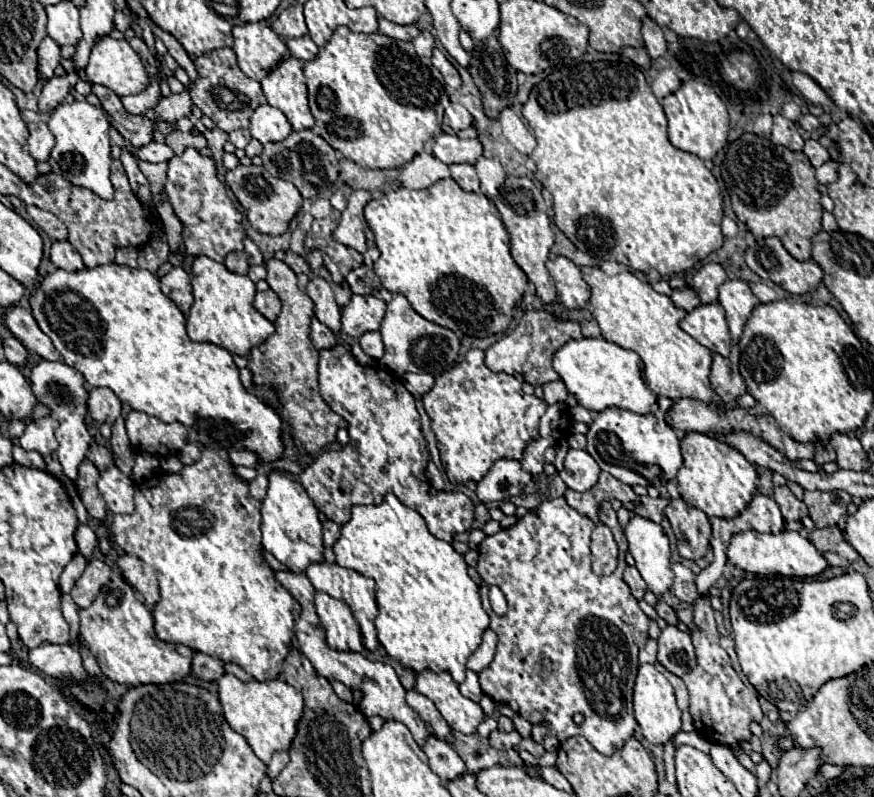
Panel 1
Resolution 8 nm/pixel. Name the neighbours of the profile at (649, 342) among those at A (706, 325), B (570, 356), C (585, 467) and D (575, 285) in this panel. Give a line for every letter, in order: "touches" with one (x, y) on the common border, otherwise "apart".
A: touches (693, 337)
B: touches (639, 357)
C: apart
D: touches (587, 285)

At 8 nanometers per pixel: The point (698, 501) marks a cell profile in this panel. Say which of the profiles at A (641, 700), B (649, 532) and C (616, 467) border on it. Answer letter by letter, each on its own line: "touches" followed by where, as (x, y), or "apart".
A: apart
B: apart
C: touches (682, 459)

